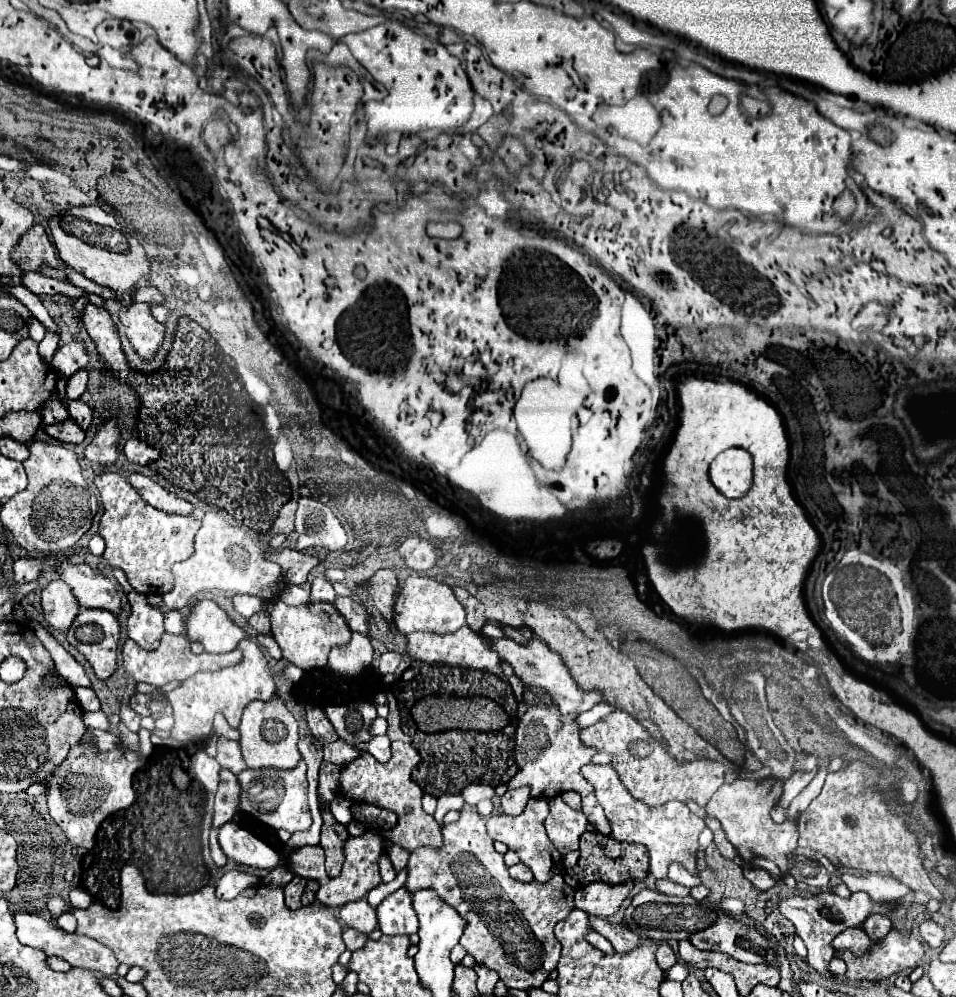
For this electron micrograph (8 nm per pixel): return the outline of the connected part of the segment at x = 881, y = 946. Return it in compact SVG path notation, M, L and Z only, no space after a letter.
M890 931L886 939L874 943L864 957L854 957L850 951L838 951L836 955L848 965L846 977L880 981L896 971L916 967L924 955L924 945L914 937L902 937Z

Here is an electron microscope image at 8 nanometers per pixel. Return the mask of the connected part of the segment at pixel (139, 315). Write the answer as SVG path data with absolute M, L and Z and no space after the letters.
M132 303L120 315L120 323L124 325L124 331L130 339L130 343L136 347L136 351L144 359L150 359L152 353L158 349L158 345L162 341L162 335L164 335L164 325L158 323L150 315L150 305Z

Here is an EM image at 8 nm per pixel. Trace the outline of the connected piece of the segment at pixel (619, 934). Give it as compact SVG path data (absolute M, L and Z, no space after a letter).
M590 917L592 929L598 931L600 935L604 935L618 953L630 953L632 949L636 949L640 945L640 937L632 931L628 931L628 927L624 925L610 925L606 919L602 917Z

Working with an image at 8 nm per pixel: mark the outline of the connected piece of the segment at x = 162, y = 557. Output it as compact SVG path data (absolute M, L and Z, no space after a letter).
M100 473L94 479L102 497L104 513L100 517L98 533L106 539L104 559L110 567L122 569L128 583L142 595L162 595L174 587L170 567L184 561L194 551L194 535L200 521L182 515L164 515L142 501L138 491L130 487L126 477L118 473Z

